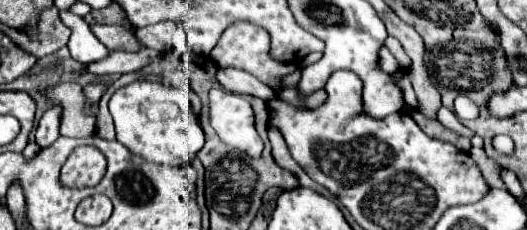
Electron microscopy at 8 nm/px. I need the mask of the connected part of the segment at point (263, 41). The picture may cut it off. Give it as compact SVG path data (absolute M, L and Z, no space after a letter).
M236 23L232 27L228 27L228 31L224 31L224 35L220 37L218 45L212 49L210 57L220 65L220 67L236 67L236 69L244 69L248 73L252 73L254 77L258 77L262 83L268 83L270 87L276 87L276 91L280 89L278 79L292 73L296 67L294 65L286 65L280 61L272 61L272 57L268 55L268 33L252 23Z

